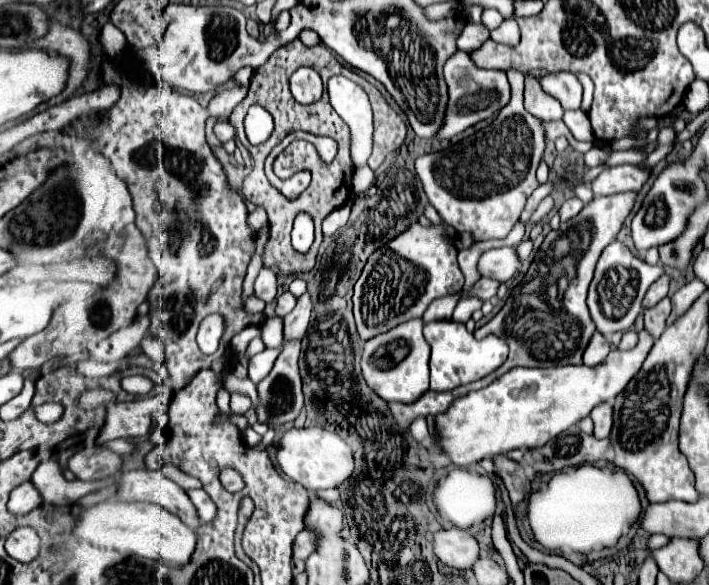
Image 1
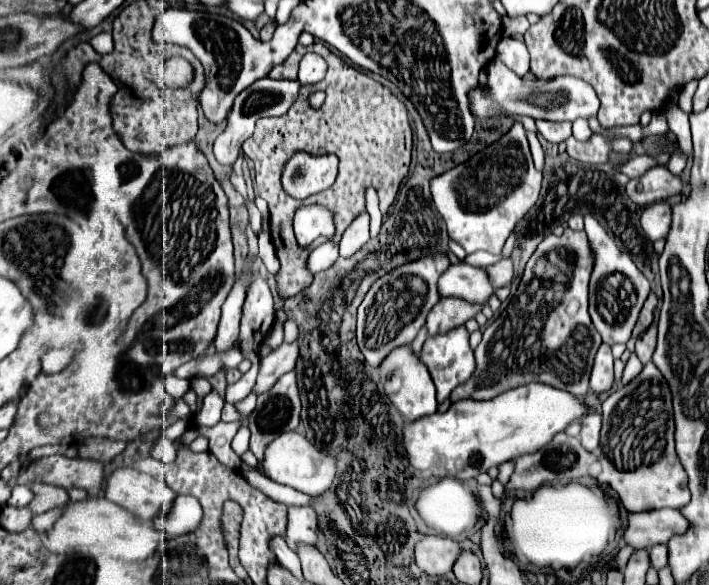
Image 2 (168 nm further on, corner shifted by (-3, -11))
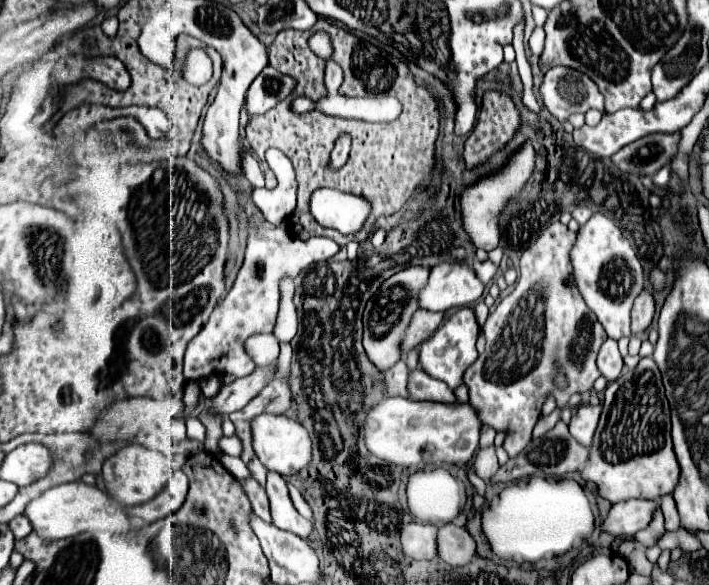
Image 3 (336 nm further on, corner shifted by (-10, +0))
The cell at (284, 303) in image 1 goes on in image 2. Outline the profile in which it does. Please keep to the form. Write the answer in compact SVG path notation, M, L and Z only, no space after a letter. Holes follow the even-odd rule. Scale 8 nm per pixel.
M277 321L277 323L271 327L267 341L269 341L269 345L271 345L273 349L275 349L277 345L281 345L281 341L283 341L283 323Z

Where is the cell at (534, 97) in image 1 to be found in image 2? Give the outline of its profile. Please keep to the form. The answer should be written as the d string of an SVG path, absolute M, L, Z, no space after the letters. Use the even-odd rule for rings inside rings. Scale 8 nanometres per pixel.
M537 121L537 127L541 127L541 135L549 141L549 143L561 143L567 137L571 137L571 123L557 123L557 121Z

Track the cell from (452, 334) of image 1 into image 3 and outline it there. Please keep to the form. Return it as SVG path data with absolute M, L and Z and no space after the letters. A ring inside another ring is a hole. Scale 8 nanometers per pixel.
M458 308L454 310L444 324L428 338L420 344L420 368L436 378L446 382L450 388L458 388L462 384L462 374L466 372L466 368L478 358L476 352L476 338L480 334L480 326L476 322L476 314L472 308Z

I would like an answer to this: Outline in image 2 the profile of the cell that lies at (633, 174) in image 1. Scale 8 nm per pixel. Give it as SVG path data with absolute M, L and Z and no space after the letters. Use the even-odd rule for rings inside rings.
M655 165L647 173L643 173L637 179L631 179L625 185L625 193L631 201L637 205L647 205L655 203L661 199L669 199L671 195L677 193L689 193L691 187L681 183L677 175L673 175L665 165Z

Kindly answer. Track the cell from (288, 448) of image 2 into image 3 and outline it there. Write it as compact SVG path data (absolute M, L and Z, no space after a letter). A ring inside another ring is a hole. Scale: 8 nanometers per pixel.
M262 414L254 418L254 424L250 424L250 428L254 454L264 464L266 470L274 470L282 476L292 476L310 464L310 436L306 428L296 420L290 420L284 414L282 416Z

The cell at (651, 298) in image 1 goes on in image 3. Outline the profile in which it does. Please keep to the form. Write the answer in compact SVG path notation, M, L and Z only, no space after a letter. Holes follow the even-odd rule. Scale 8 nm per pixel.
M644 288L638 296L638 300L634 300L634 308L632 308L632 334L644 332L654 316L654 298L652 298L652 290Z

